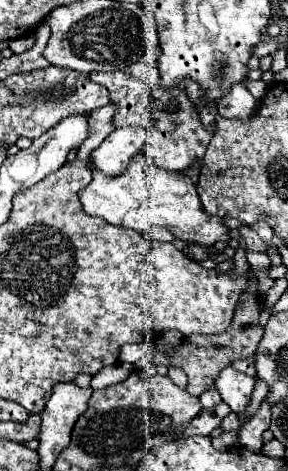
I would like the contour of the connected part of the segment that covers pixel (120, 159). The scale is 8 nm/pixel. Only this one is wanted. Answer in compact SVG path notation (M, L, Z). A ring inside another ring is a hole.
M125 127L115 129L105 137L105 141L91 153L91 159L97 169L109 175L119 175L129 165L131 157L141 151L141 145L147 139L145 127Z

